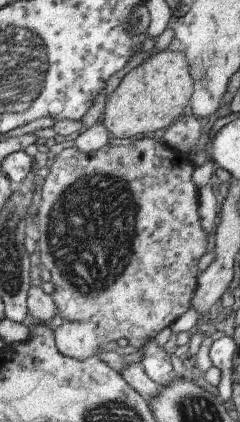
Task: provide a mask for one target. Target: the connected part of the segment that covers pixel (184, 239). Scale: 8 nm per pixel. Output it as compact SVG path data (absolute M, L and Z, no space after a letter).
M144 137L131 141L130 144L111 147L108 144L99 151L85 153L76 147L60 151L50 166L50 172L42 185L42 197L37 210L37 225L40 238L37 246L40 250L40 261L52 275L54 292L51 298L56 304L58 318L64 322L89 322L97 326L99 342L118 341L126 338L129 346L140 349L148 340L154 339L157 334L170 327L171 324L182 316L190 307L192 297L199 277L199 262L208 250L208 239L201 225L201 216L198 212L199 189L192 181L192 172L195 166L188 155L178 150L165 148L154 138Z

